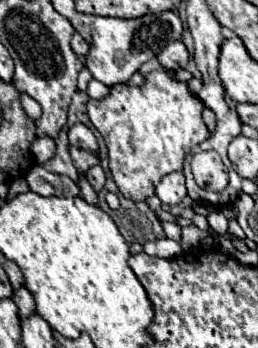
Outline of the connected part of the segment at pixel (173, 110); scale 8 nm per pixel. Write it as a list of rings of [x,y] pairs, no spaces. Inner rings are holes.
[[[167,70],[145,74],[145,84],[139,88],[117,84],[107,98],[87,102],[89,120],[101,132],[109,148],[111,174],[125,198],[145,202],[155,194],[165,174],[183,168],[185,154],[211,136],[201,116],[203,110],[203,102],[187,84],[175,80],[175,74]]]

